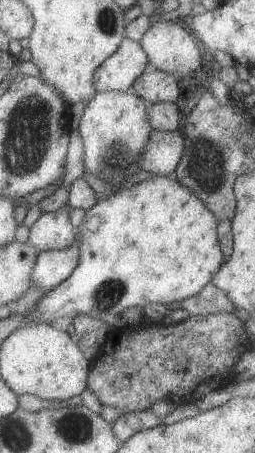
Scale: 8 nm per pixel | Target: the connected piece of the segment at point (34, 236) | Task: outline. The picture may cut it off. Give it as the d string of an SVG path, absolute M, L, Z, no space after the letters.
M64 205L53 213L41 215L29 230L28 243L40 252L69 248L74 239L69 209L70 205Z

